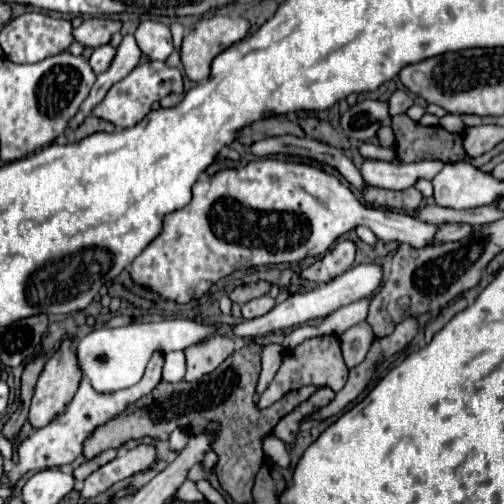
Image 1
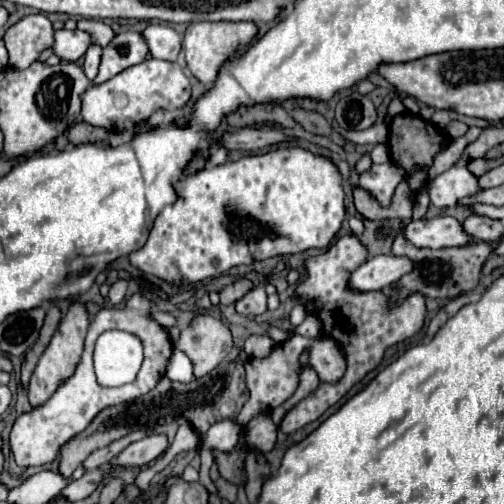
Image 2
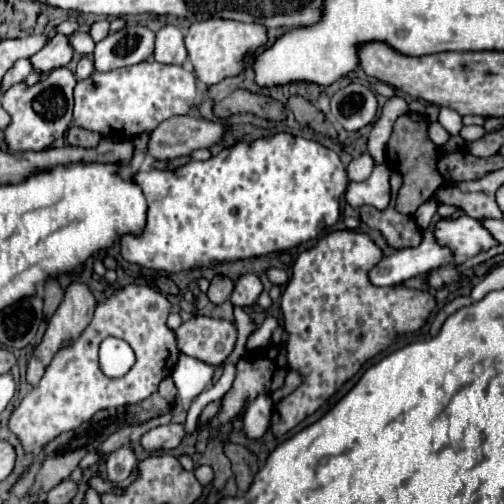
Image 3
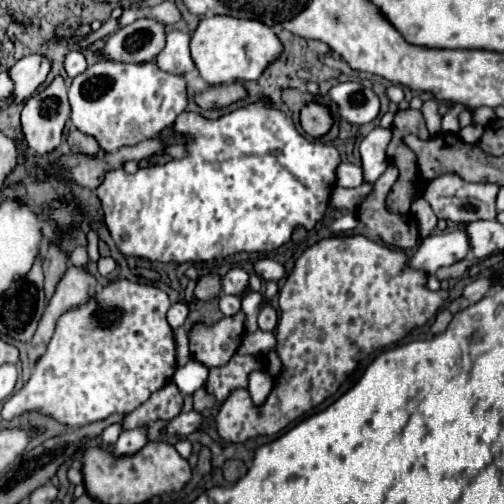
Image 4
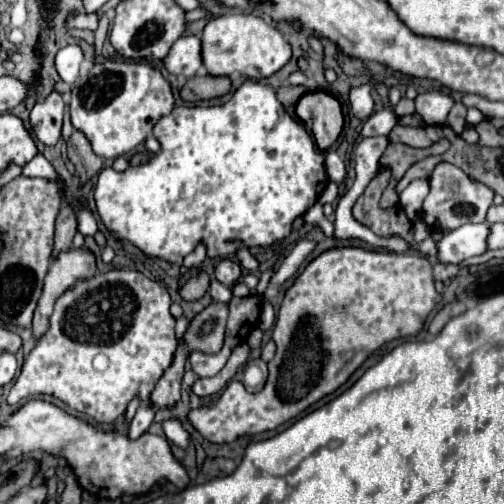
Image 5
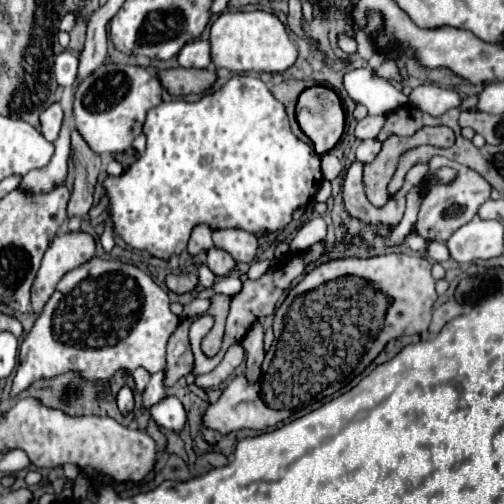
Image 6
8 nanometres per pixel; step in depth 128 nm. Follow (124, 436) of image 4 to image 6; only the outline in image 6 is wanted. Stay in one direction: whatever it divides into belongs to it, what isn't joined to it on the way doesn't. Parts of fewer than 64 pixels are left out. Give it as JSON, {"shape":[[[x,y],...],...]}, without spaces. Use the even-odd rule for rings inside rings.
{"shape":[[[160,370],[156,374],[152,374],[146,390],[144,390],[144,406],[150,408],[152,404],[156,404],[156,400],[160,400],[164,396],[164,374],[166,370]]]}

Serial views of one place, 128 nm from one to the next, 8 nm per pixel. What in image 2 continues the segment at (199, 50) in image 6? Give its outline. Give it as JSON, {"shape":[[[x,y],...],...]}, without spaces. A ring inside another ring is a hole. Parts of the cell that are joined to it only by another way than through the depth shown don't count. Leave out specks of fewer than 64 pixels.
{"shape":[[[150,24],[144,32],[152,58],[174,62],[182,50],[180,34],[166,24]]]}

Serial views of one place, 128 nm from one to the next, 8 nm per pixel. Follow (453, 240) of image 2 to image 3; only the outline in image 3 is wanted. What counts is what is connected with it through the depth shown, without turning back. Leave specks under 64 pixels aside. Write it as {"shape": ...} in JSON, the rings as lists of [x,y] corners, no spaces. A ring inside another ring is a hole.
{"shape":[[[470,216],[440,220],[434,234],[440,244],[448,244],[456,252],[458,262],[498,246],[498,240],[484,228],[482,220],[474,220]]]}

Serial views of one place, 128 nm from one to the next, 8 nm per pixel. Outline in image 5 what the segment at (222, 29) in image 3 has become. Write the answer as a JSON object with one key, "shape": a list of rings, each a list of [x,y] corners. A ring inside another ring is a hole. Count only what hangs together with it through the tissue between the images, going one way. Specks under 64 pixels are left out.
{"shape":[[[224,14],[210,18],[202,34],[202,60],[210,76],[228,76],[240,72],[252,80],[262,80],[276,74],[292,56],[290,44],[284,36],[252,14]]]}

